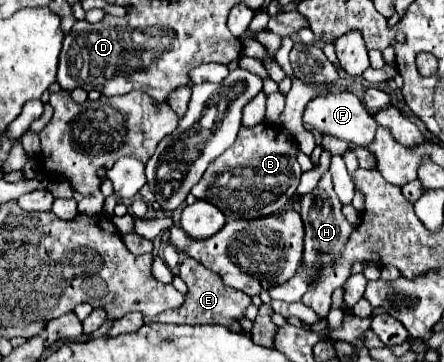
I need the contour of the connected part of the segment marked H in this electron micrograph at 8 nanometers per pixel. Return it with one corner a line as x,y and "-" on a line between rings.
328,171
322,175
318,187
312,193
304,195
300,199
300,203
302,203
300,215
302,215
302,221
304,221
304,229
306,229
302,265
304,265
304,269
310,269
314,279
318,279
318,277
322,277
324,269
332,267
340,259
342,249
346,247
346,243
350,239
350,233
354,231
354,225
342,215
342,203
334,193
332,179
330,179

